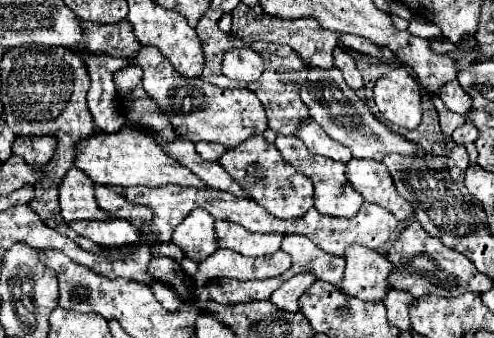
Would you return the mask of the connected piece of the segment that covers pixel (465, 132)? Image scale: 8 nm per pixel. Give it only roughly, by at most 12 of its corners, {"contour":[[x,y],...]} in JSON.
{"contour":[[466,121],[452,133],[458,145],[474,143],[478,129]]}

